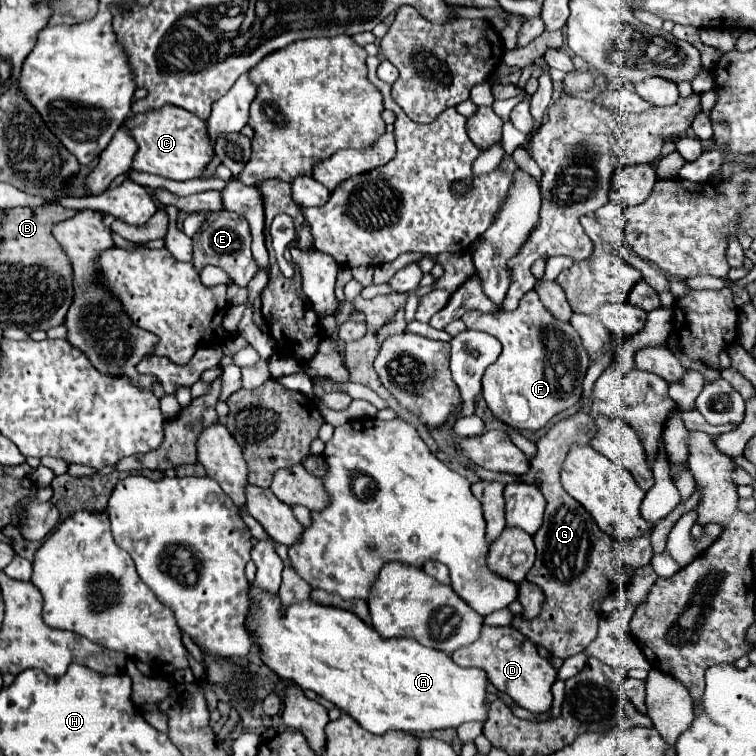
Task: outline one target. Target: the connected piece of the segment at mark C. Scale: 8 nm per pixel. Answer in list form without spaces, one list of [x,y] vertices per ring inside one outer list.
[[[162,106],[162,110],[148,110],[144,114],[132,114],[122,122],[122,128],[130,130],[138,144],[138,152],[132,160],[132,170],[158,174],[170,180],[198,178],[204,166],[212,160],[212,148],[206,138],[206,124],[176,106]]]

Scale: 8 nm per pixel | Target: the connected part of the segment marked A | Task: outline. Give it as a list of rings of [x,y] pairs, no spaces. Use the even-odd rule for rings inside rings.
[[[250,588],[250,598],[258,600],[260,604],[258,612],[248,618],[248,626],[258,634],[262,660],[280,678],[294,680],[300,688],[312,690],[318,696],[330,700],[372,734],[384,734],[386,730],[432,732],[458,728],[466,722],[486,724],[490,710],[490,702],[486,700],[486,686],[490,682],[482,668],[460,668],[448,654],[426,648],[410,638],[384,640],[372,626],[342,608],[318,606],[312,600],[304,600],[288,606],[286,612],[280,612],[280,600],[262,590]]]

